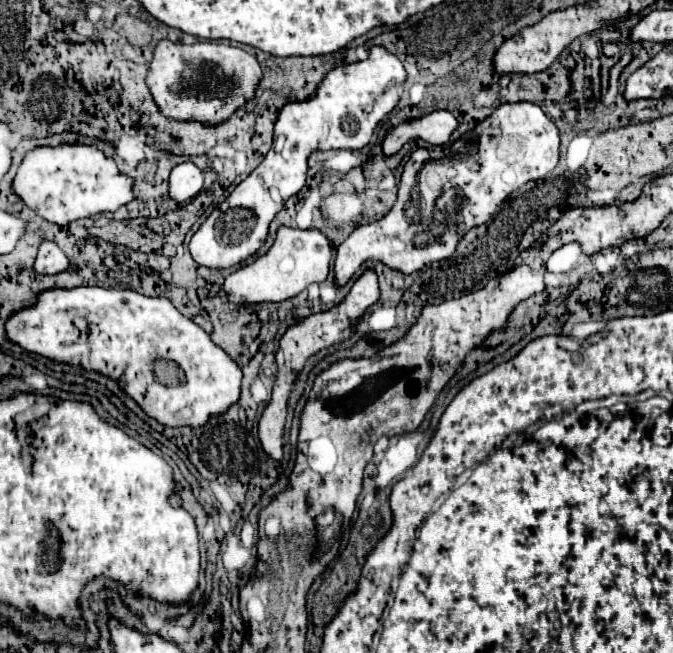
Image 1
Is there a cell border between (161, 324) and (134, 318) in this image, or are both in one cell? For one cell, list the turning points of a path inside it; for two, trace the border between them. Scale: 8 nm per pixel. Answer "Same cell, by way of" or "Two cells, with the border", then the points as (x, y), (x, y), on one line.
Same cell, by way of (148, 318)

